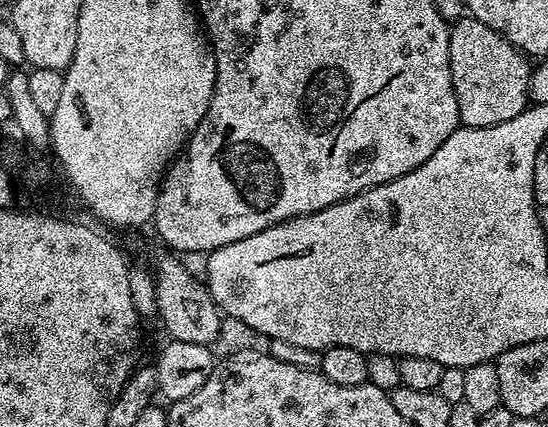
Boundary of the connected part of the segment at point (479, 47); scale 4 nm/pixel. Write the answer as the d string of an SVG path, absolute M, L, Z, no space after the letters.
M463 17L451 26L450 72L461 126L500 125L525 111L531 102L531 70L531 60L503 35L496 33L496 29L488 29L484 21Z

